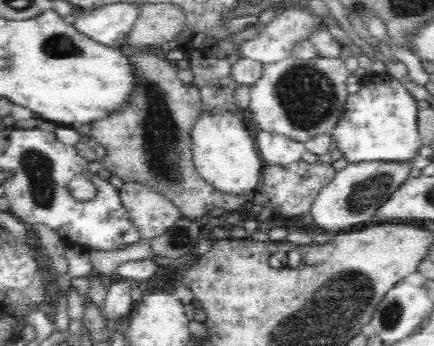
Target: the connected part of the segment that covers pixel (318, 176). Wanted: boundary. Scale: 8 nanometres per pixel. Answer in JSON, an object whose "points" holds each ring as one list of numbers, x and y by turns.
{"points":[[296,161,290,165,264,166,261,175,259,190,268,200,267,204,272,207,276,214,284,217,298,217,311,213,311,207,320,193,320,190,335,178,336,172,332,168,332,163,316,161]]}

